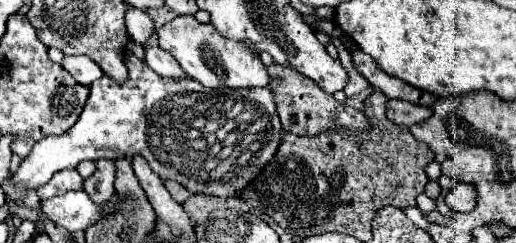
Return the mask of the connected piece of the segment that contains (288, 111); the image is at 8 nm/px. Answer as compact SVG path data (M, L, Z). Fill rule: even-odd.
M270 64L266 66L268 76L270 76L270 90L274 94L274 102L278 108L278 116L282 122L282 128L286 132L298 134L298 136L308 136L308 134L318 134L322 130L328 128L348 128L352 132L364 132L368 130L370 122L364 116L364 112L354 110L348 104L340 104L334 100L334 96L318 90L318 86L314 86L314 82L308 82L308 78L302 78L302 74L298 74L296 70L290 70L286 66L280 64Z

